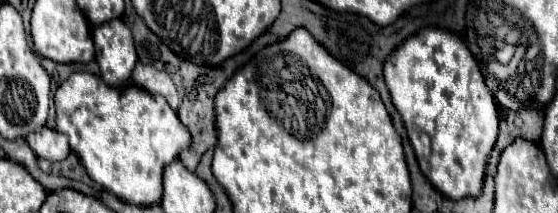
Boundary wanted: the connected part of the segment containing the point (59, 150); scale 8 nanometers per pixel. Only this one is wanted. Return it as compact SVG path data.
M38 127L36 131L26 135L26 141L38 157L44 157L50 161L62 161L70 153L68 137L64 133L58 133L56 129Z

